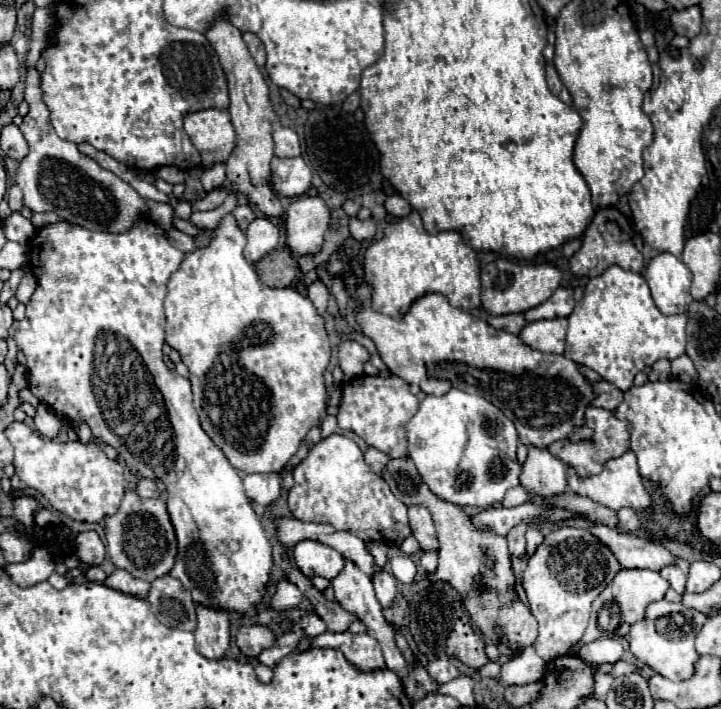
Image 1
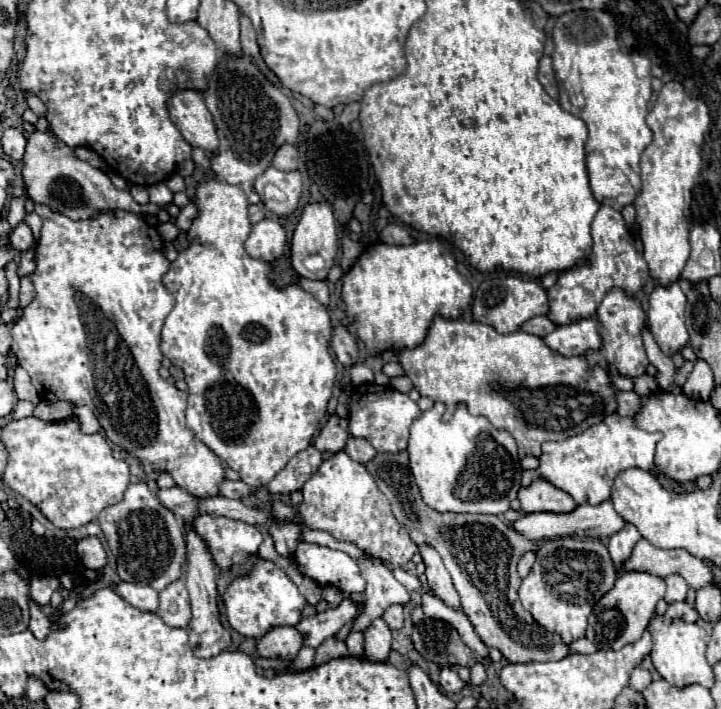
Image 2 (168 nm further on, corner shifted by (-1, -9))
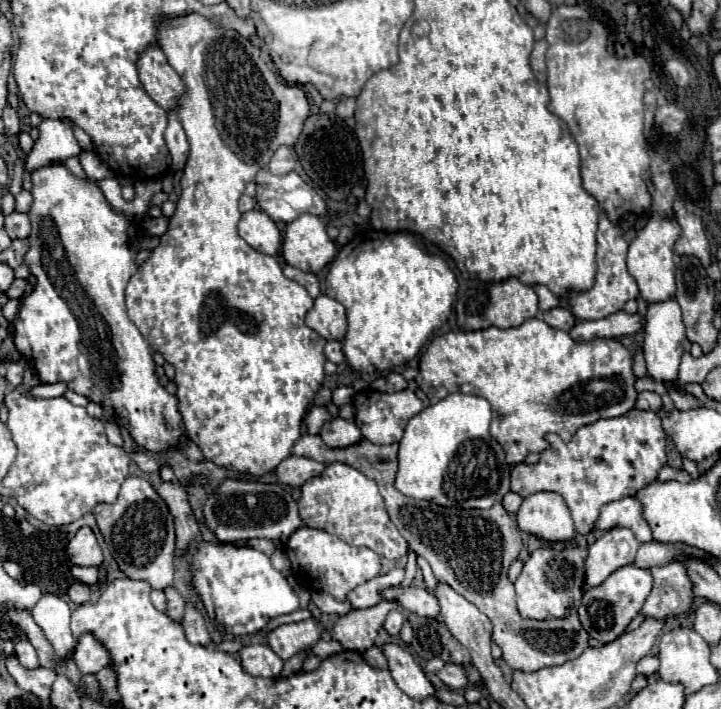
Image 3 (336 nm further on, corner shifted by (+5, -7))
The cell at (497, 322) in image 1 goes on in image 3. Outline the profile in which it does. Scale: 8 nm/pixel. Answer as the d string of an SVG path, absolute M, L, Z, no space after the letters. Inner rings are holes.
M558 306L558 308L544 312L542 320L546 324L550 324L552 328L560 328L560 330L566 330L566 332L572 330L572 326L578 322L578 318L572 314L572 310L568 306Z

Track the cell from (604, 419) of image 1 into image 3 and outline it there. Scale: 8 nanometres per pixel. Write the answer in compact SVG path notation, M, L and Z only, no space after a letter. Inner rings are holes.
M634 408L624 416L586 424L568 444L556 434L546 438L550 448L540 454L538 464L518 464L512 468L512 492L522 498L544 490L558 492L570 508L578 534L590 534L604 504L634 496L640 488L654 482L666 464L666 434L660 416L652 410Z

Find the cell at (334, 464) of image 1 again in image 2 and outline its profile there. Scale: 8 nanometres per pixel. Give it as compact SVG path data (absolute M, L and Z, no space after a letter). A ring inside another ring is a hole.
M340 450L324 460L318 472L302 486L302 494L304 500L298 504L298 514L306 528L330 532L336 540L356 544L368 556L392 566L404 566L418 552L418 546L394 518L390 502L378 490L372 474L346 452Z

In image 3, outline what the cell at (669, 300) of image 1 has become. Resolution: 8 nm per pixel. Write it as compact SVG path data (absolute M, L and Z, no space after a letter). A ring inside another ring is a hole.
M674 298L658 304L648 304L646 312L646 326L644 326L644 356L648 376L658 382L674 382L678 378L678 366L682 358L682 340L684 340L684 324L680 306Z

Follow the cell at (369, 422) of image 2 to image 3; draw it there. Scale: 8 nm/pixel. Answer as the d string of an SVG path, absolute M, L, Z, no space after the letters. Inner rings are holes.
M402 390L394 394L382 394L382 392L360 392L354 398L354 408L356 408L356 426L360 428L362 436L374 444L392 444L398 442L404 434L406 422L416 416L424 404L422 400L412 392L412 390Z

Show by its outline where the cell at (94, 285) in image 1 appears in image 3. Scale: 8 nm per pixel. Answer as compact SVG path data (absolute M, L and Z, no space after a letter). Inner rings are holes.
M64 164L34 170L32 196L34 202L28 212L32 222L32 232L28 236L30 250L24 262L36 278L36 290L22 300L14 322L16 350L30 358L44 384L66 382L70 390L84 394L92 402L114 408L140 448L162 452L168 446L176 446L184 434L178 400L160 386L154 372L154 350L126 314L124 290L138 268L134 262L136 252L130 248L136 228L110 208L96 182L74 176Z

